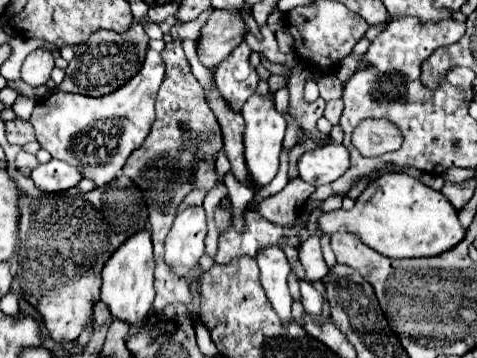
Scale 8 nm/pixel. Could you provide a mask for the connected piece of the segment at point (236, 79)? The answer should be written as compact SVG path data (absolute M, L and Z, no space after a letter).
M241 42L215 70L213 80L221 98L229 104L233 112L241 112L245 100L255 92L259 76L255 68L249 66L251 48Z

